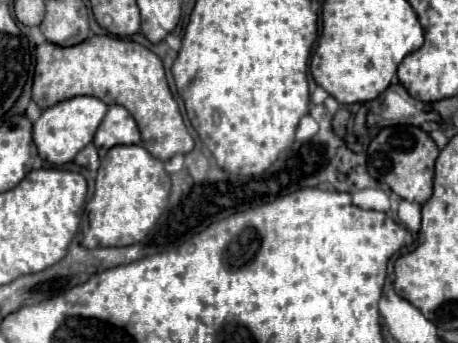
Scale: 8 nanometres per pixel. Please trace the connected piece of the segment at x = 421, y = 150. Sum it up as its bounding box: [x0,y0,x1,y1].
[368,125,438,203]

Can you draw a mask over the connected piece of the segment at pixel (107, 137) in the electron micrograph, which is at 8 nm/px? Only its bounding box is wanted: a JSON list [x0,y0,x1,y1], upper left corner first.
[96,105,140,147]

